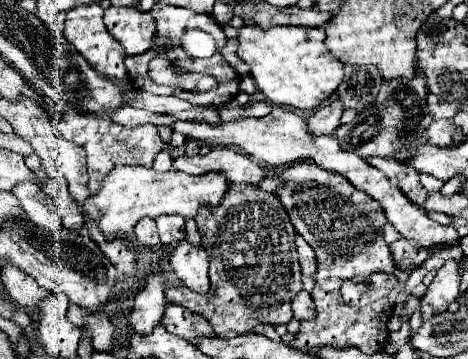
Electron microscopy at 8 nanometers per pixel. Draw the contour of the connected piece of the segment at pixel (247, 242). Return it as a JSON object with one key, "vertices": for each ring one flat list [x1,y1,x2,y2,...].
{"vertices":[[233,185,217,209,203,205,195,217,201,243,209,251,209,291,201,297,195,291,167,289,169,303,203,315,217,337,237,337,253,331,257,323,289,323,293,313,289,299,303,289,295,249,295,229,279,199,255,185]]}

